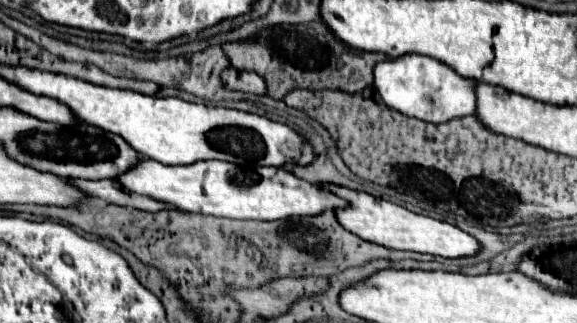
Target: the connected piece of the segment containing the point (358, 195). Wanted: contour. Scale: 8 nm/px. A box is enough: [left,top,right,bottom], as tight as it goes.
[318,183,480,257]

